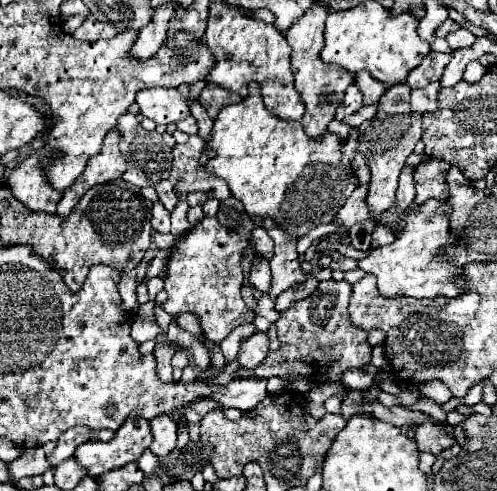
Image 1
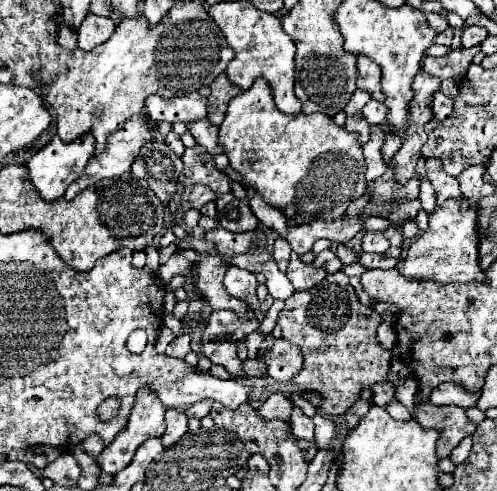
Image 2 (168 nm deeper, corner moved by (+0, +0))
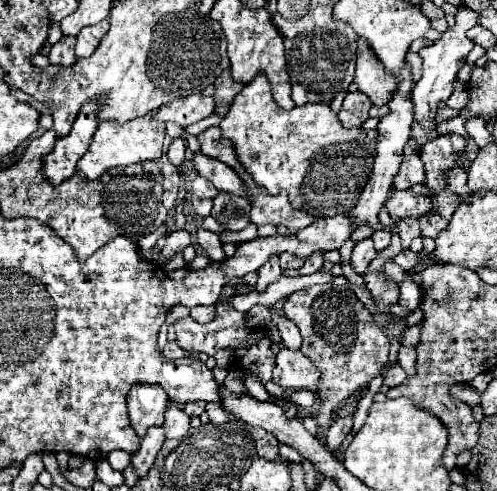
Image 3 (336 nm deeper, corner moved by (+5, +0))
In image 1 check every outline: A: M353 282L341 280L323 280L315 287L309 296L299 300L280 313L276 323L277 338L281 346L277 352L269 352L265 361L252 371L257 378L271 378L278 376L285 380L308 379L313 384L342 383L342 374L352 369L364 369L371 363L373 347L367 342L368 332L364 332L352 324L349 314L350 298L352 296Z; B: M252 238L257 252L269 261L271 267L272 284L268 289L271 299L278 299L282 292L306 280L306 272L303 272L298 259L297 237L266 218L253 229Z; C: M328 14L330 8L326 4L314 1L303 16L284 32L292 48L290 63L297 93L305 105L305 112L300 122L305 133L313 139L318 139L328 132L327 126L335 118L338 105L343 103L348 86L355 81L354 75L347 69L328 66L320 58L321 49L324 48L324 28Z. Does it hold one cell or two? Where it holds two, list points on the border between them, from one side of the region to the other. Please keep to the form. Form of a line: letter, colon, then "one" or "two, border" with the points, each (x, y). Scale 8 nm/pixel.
A: one
B: two, border (257, 225), (273, 241), (273, 255), (269, 261)
C: one

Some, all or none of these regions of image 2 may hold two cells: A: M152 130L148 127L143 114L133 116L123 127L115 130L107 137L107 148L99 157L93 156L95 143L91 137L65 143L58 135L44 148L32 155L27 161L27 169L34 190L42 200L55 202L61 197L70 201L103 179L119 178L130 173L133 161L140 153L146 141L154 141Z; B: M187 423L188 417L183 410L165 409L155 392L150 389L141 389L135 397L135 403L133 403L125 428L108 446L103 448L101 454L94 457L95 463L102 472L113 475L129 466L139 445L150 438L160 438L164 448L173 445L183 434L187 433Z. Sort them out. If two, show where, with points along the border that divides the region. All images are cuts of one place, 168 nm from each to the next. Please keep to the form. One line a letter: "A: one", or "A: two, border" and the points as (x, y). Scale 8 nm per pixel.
A: two, border (93, 156), (84, 167), (83, 173), (66, 188), (64, 196)
B: two, border (166, 409), (164, 412), (165, 429), (160, 437)

